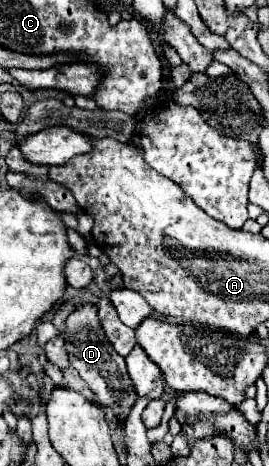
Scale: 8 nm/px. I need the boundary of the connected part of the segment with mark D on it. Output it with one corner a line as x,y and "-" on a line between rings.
80,303
68,319
66,319
66,329
64,329
64,341
66,341
66,351
70,357
70,365
80,373
82,379
90,385
90,389
96,393
96,401
102,405
108,417
116,417
118,413
128,415
132,405
136,403
136,393
132,387
132,381
126,371
124,357
118,355
108,341
94,303

